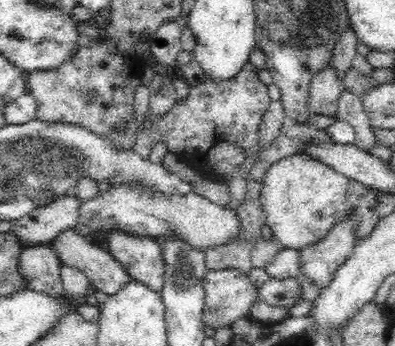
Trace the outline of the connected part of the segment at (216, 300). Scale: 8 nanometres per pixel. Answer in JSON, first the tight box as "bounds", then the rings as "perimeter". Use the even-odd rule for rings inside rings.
{"bounds":[203,268,258,328],"perimeter":[[[224,268],[208,270],[203,279],[205,289],[205,306],[203,308],[203,324],[213,328],[230,326],[235,320],[248,317],[253,305],[258,302],[258,286],[251,281],[249,273],[239,269]]]}

